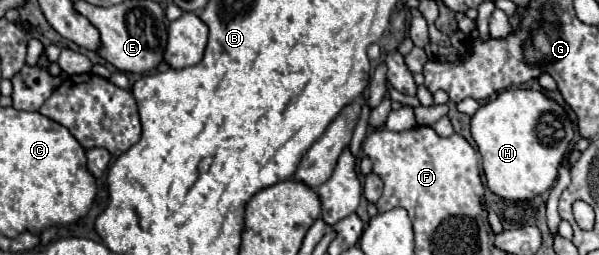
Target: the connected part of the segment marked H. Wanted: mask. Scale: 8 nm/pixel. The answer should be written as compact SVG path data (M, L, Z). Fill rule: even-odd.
M507 89L477 109L471 117L471 135L481 153L487 187L501 199L527 201L553 187L557 167L575 133L563 107L545 93Z

